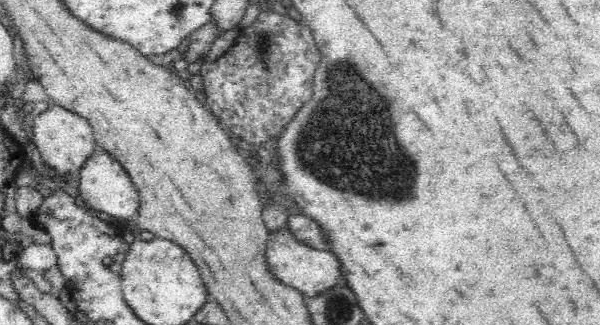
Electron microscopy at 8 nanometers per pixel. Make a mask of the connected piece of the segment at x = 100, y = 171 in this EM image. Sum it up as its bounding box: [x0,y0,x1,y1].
[79,148,139,223]

